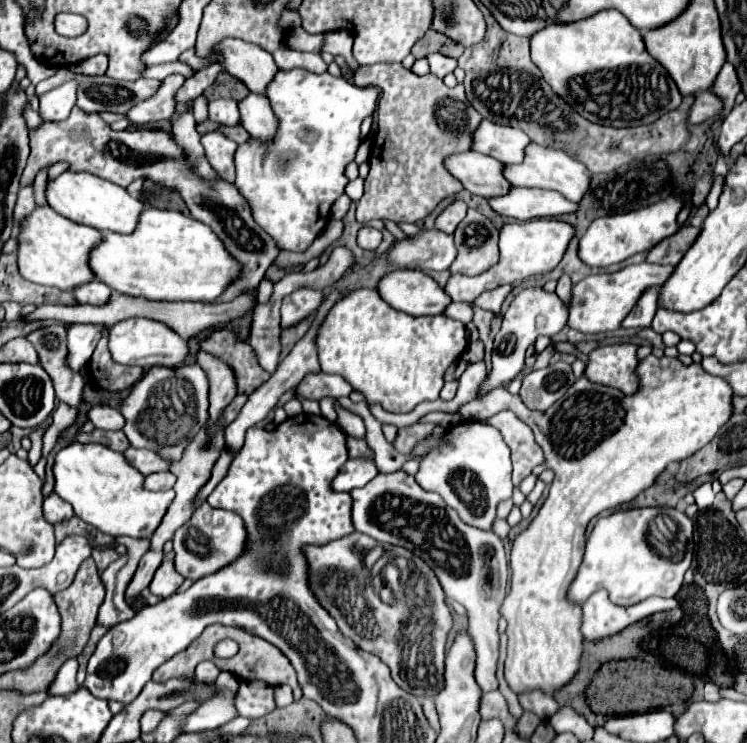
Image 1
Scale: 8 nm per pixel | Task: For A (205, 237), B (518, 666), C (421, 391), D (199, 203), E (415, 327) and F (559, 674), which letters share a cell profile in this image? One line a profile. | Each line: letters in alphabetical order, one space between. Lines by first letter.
A
B F
C E
D

